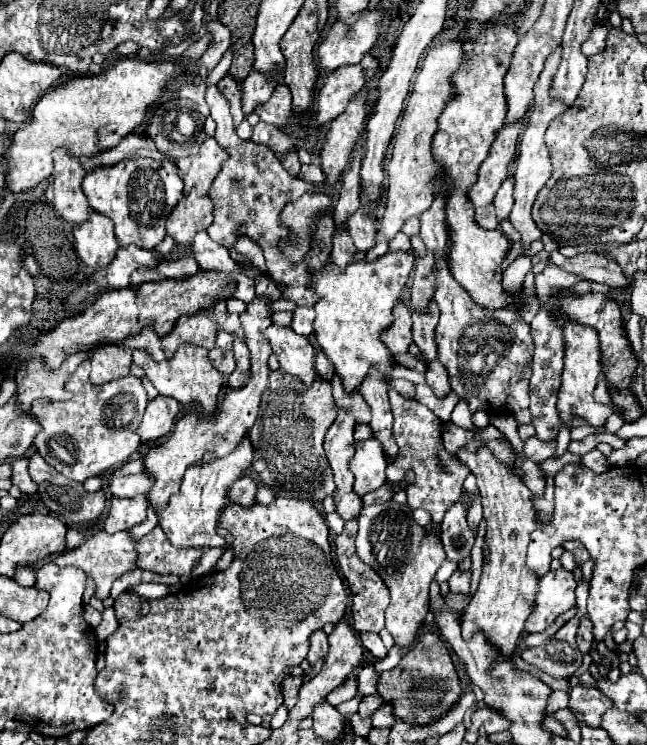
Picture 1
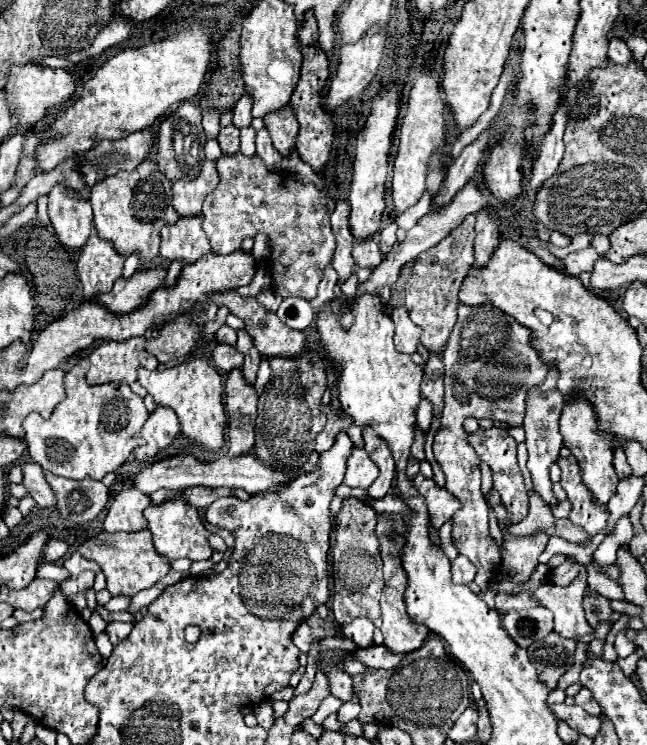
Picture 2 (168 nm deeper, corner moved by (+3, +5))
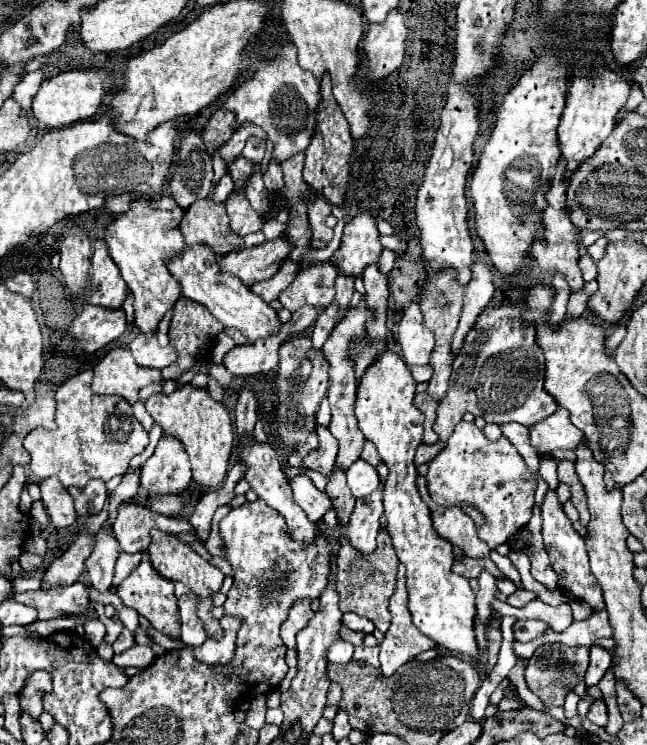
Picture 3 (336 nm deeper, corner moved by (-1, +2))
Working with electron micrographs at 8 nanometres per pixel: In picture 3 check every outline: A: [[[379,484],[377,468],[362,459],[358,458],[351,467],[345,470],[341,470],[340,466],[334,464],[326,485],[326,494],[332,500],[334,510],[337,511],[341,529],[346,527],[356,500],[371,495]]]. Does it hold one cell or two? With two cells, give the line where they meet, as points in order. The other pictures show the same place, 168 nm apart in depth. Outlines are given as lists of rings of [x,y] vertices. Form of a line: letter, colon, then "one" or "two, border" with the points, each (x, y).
A: two, border (345, 470), (347, 487), (356, 499)

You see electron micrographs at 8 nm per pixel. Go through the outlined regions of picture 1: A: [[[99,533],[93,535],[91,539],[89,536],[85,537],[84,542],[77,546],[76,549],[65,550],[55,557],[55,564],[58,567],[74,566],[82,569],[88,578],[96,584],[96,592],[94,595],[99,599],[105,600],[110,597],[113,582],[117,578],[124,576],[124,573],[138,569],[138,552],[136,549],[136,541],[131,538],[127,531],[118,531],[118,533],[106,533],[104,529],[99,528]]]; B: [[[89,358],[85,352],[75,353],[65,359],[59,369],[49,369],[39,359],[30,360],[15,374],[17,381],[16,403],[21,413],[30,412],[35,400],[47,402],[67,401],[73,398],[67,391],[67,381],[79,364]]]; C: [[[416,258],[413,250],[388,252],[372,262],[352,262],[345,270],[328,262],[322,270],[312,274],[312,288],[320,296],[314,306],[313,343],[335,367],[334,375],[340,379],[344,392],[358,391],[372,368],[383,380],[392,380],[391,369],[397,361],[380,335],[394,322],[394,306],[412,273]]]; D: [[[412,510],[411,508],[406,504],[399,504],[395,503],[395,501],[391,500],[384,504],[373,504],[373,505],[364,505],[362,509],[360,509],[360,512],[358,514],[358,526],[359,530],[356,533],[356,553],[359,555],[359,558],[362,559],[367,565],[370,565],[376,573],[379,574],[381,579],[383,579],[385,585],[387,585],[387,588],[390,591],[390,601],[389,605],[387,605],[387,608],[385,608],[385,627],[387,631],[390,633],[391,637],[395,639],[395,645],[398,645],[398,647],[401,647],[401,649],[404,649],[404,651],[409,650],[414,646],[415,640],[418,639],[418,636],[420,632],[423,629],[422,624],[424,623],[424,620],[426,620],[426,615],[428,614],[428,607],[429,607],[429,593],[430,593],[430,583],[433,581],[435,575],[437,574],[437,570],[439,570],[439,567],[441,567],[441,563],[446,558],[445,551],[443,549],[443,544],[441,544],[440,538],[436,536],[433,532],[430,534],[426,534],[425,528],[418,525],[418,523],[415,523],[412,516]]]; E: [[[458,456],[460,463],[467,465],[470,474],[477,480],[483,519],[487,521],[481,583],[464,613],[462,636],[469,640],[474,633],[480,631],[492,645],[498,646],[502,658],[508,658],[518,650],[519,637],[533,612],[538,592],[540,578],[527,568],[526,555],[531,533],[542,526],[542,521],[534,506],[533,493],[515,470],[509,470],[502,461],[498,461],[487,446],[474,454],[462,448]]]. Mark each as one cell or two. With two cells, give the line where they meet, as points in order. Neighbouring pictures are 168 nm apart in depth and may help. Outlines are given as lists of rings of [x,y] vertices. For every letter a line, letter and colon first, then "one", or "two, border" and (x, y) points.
A: one
B: one
C: one
D: one
E: one

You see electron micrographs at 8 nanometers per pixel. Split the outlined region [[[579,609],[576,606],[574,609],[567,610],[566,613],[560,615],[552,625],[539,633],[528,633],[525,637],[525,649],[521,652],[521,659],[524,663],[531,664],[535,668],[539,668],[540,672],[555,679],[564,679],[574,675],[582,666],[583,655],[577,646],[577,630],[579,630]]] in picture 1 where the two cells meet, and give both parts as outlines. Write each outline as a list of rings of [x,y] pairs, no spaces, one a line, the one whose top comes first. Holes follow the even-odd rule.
[[[576,606],[574,609],[567,610],[566,613],[563,613],[563,615],[560,615],[559,618],[557,618],[552,625],[547,627],[547,629],[544,629],[543,632],[539,633],[528,633],[525,637],[525,648],[533,648],[533,647],[539,647],[539,645],[542,645],[543,643],[547,642],[549,638],[554,635],[554,633],[557,633],[563,625],[565,625],[565,622],[571,620],[572,617],[575,617],[578,615],[579,609]]]
[[[579,615],[572,617],[547,642],[539,647],[523,649],[521,659],[555,679],[568,678],[577,673],[583,659],[576,640],[579,620]]]

